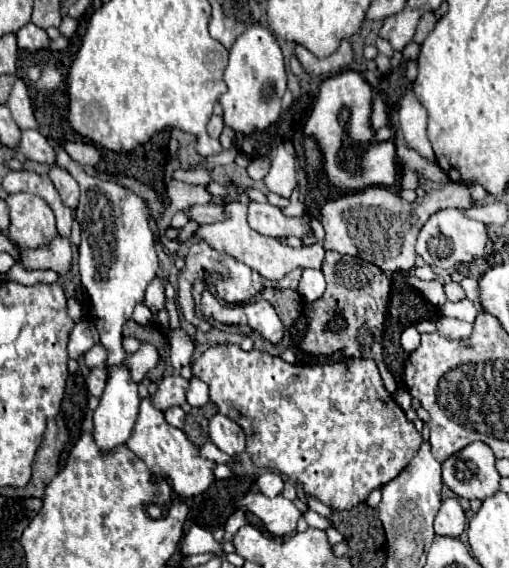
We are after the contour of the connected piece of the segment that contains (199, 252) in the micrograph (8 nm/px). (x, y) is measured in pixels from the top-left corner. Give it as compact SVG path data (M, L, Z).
M196 241L188 255L186 255L186 267L180 273L180 287L178 287L178 303L182 307L184 317L194 323L196 327L200 327L198 317L194 313L194 299L192 299L192 287L196 281L202 281L204 285L208 285L212 291L216 291L216 295L226 301L226 303L248 303L256 293L260 293L266 287L274 287L278 291L284 289L298 289L298 279L302 275L302 269L294 269L290 273L286 273L280 281L268 281L266 277L258 275L258 271L254 271L252 267L246 267L246 263L238 263L236 259L230 259L230 255L222 255L222 251L214 251L212 247L206 247L206 243Z

